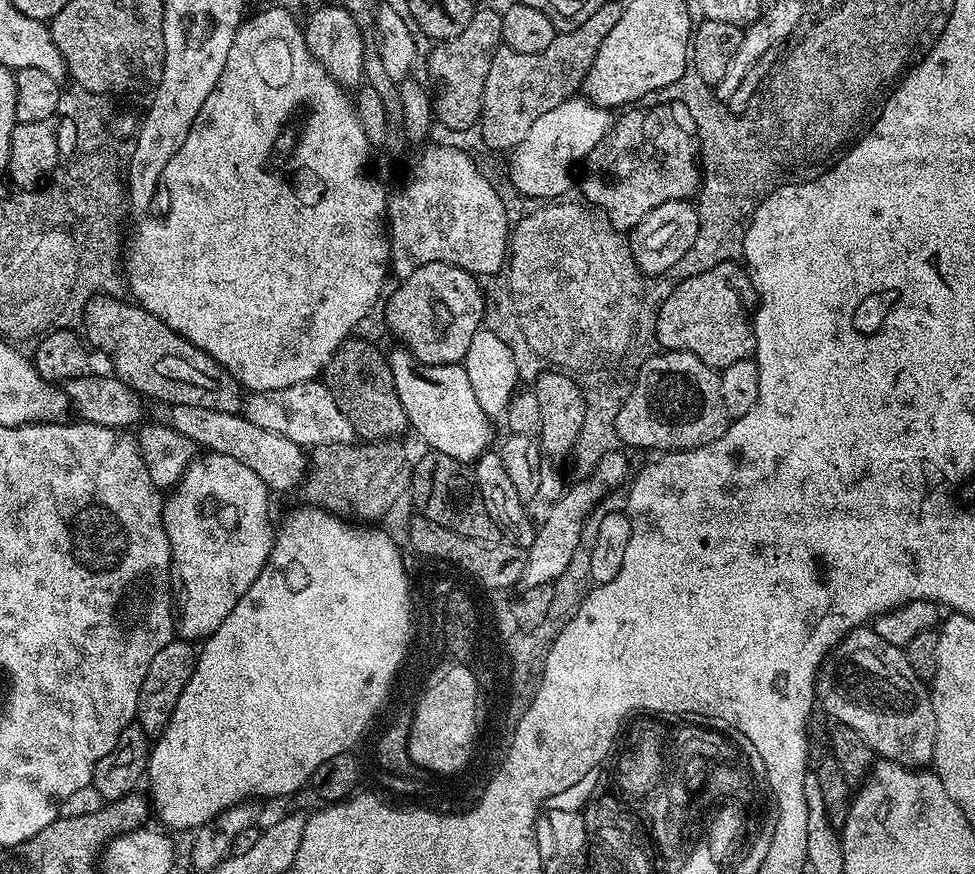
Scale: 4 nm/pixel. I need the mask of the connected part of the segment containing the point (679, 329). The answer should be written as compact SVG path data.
M725 262L702 274L684 276L681 284L669 291L672 304L664 300L659 306L664 312L672 308L672 347L669 352L689 352L717 370L734 366L734 362L753 359L752 332L748 332L744 312L740 312L740 300L736 300L734 282L738 280L740 272L736 272L732 263Z

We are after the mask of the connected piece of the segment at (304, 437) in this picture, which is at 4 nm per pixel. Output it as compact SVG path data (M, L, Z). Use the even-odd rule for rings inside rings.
M316 379L298 382L282 390L245 395L242 400L242 415L254 422L254 426L262 426L262 430L282 434L301 446L352 442L352 427L345 424L344 417L336 412L332 398L324 392L324 388L319 388Z

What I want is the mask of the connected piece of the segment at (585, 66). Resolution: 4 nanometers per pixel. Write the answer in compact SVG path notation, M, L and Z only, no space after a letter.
M605 2L574 30L556 35L554 42L542 50L542 54L518 54L507 46L497 48L490 62L490 74L486 74L486 86L482 94L482 110L478 133L488 148L507 153L518 146L530 126L549 110L562 102L573 99L581 91L590 66L598 54L598 46L606 42L606 34L614 30L618 18L622 18L624 4Z

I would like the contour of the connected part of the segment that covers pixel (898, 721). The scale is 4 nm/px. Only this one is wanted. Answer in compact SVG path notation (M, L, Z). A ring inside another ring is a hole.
M875 627L854 629L832 649L828 659L816 673L816 700L819 707L820 704L824 707L826 715L833 716L835 723L844 724L858 733L877 757L885 756L885 761L902 764L913 770L932 764L936 745L936 719L929 689L925 681L918 679L914 670L910 670L910 662L906 662L904 649L890 646L890 642L878 638Z

